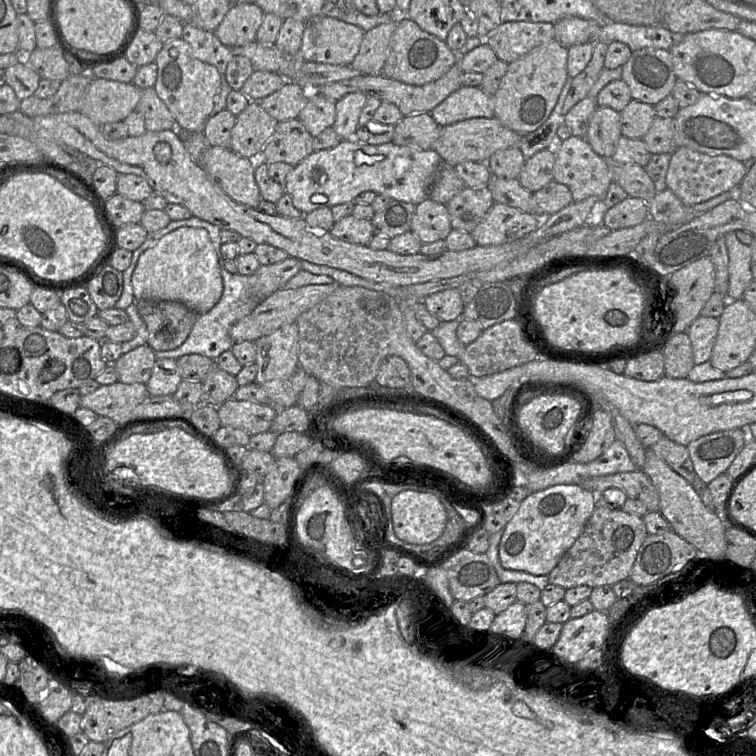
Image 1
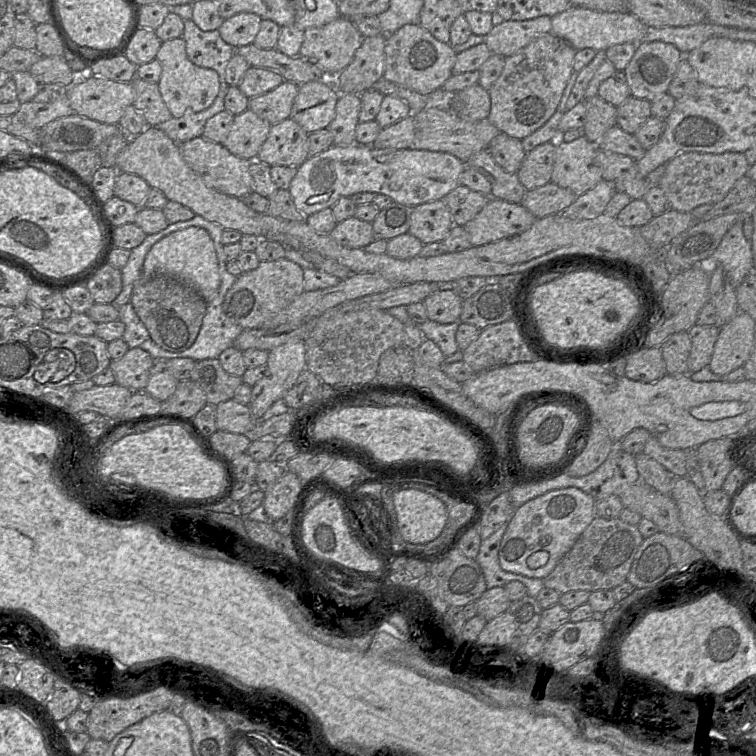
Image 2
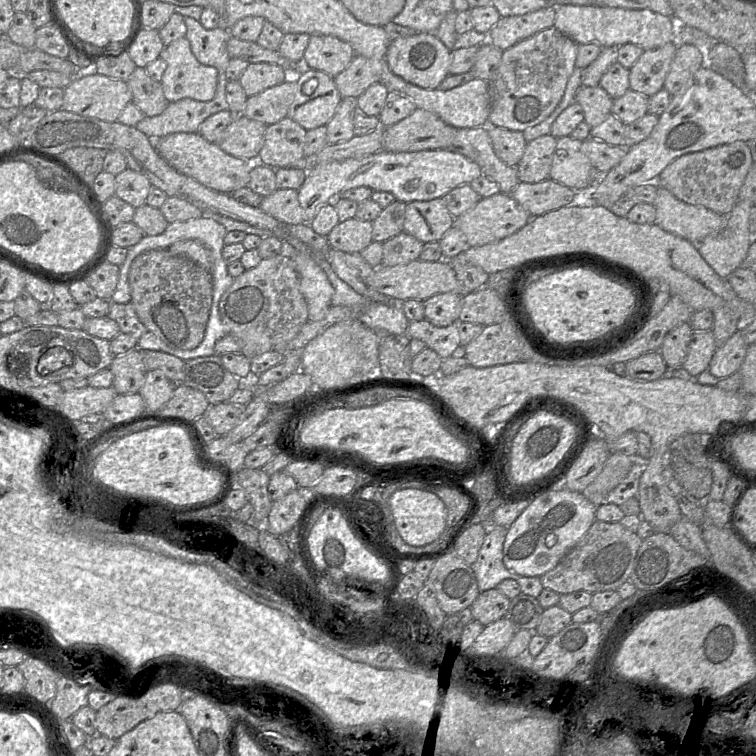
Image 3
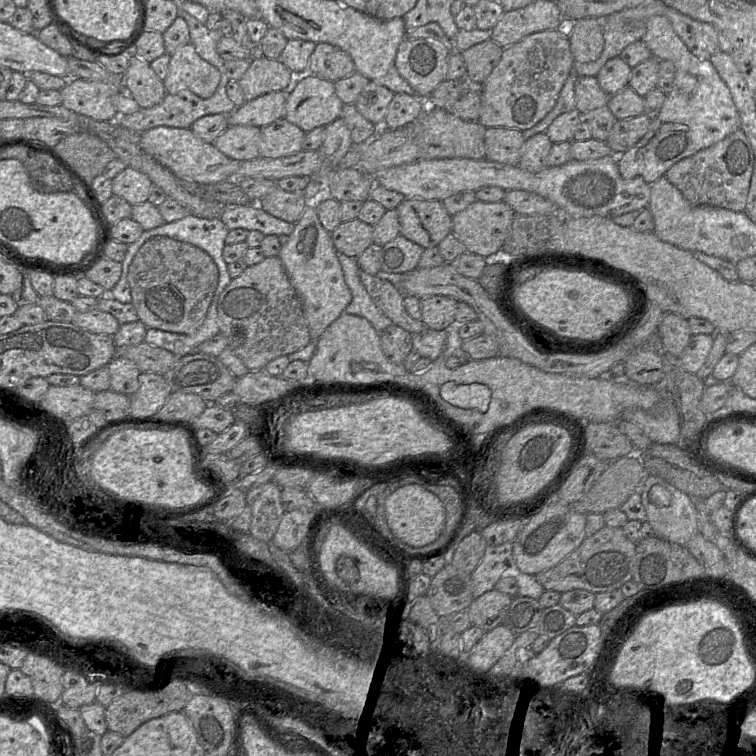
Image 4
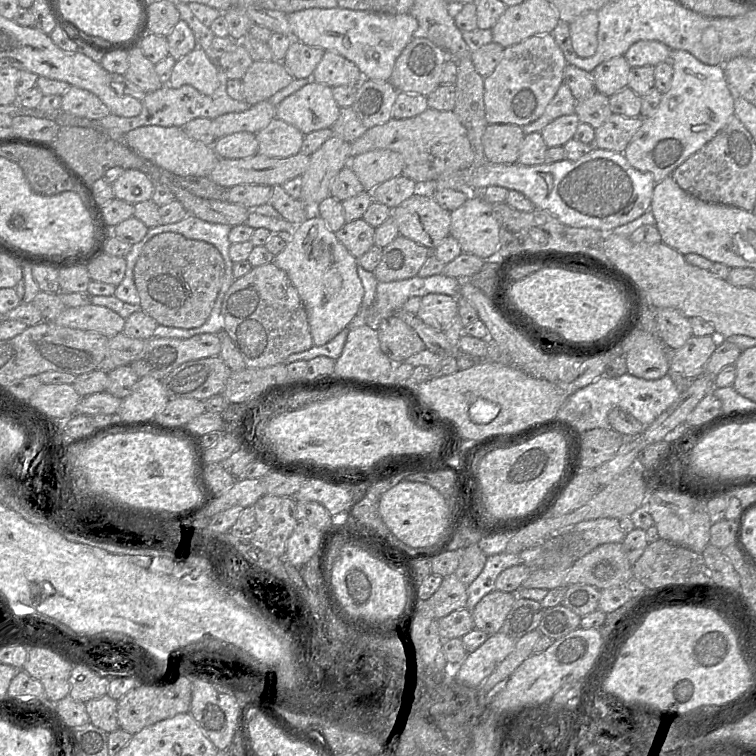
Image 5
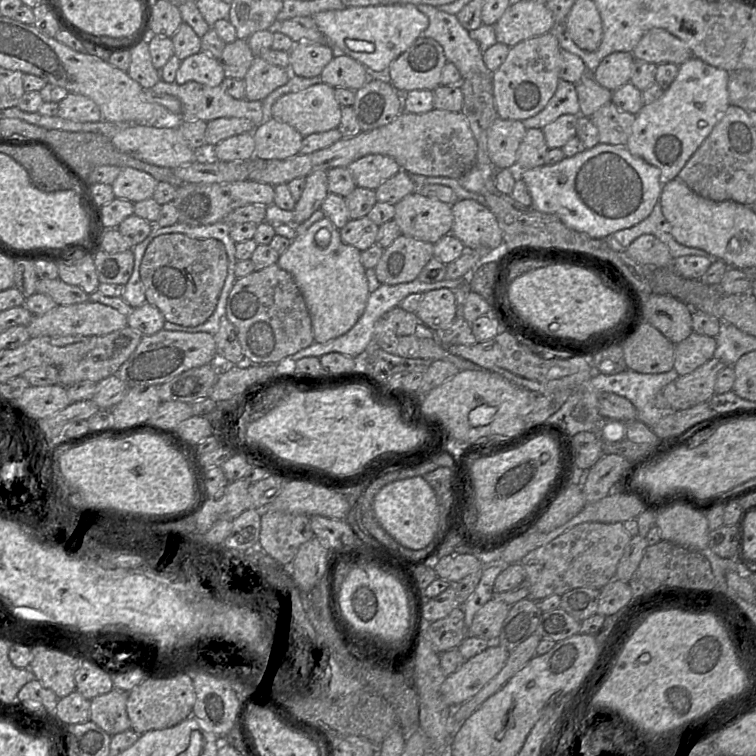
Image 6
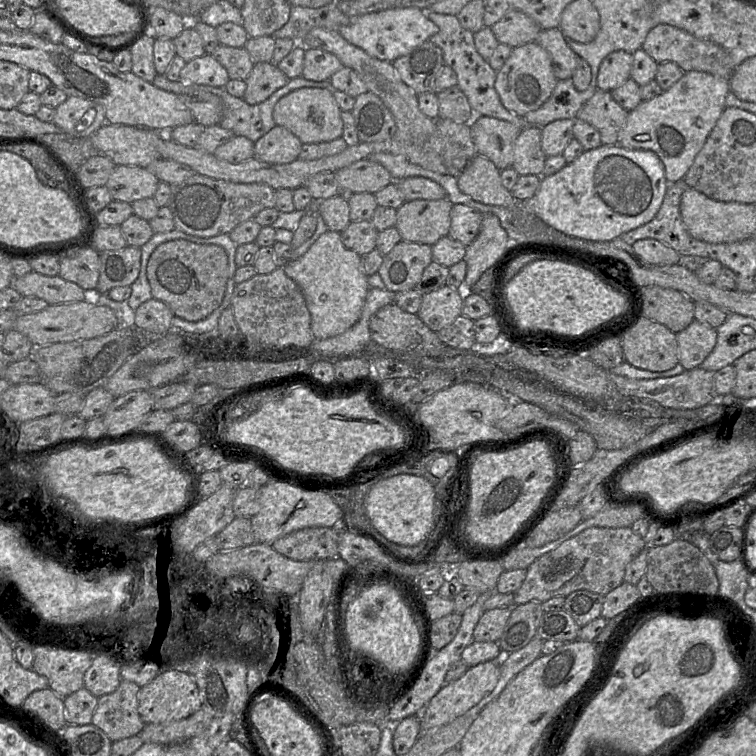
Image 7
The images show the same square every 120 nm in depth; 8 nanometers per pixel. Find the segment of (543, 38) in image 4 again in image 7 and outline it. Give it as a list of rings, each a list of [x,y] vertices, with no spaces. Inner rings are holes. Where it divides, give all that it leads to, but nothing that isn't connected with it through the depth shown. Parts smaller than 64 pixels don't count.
[[[532,41],[512,49],[511,55],[497,71],[495,89],[503,106],[523,117],[538,109],[550,97],[557,81],[549,53],[539,43]]]

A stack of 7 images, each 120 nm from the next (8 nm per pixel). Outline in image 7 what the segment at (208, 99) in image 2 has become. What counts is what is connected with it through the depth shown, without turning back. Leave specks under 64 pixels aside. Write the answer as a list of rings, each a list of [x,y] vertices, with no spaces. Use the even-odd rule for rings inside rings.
[[[205,53],[185,64],[180,80],[186,84],[225,88],[230,78],[225,67],[211,54]]]

